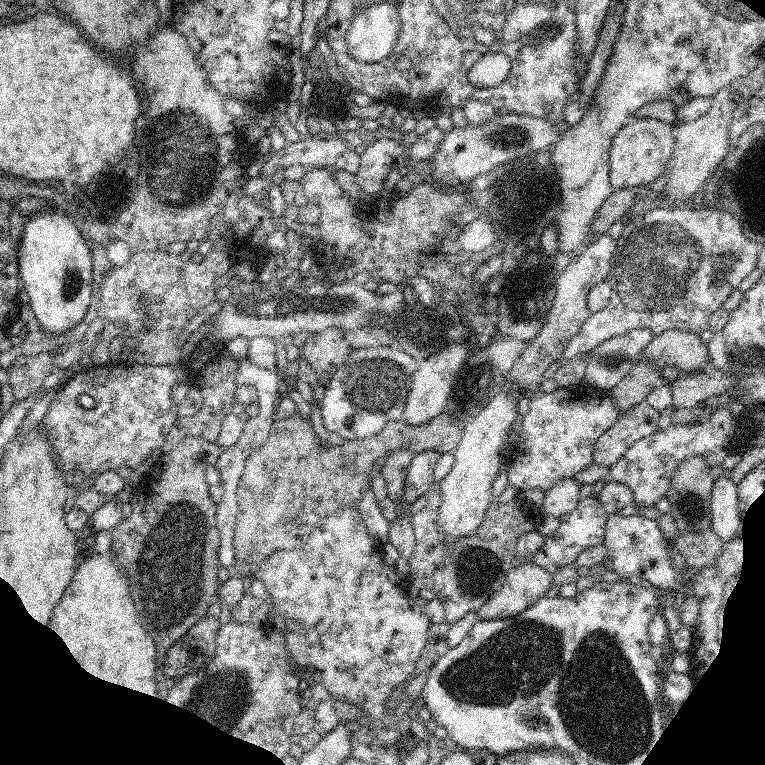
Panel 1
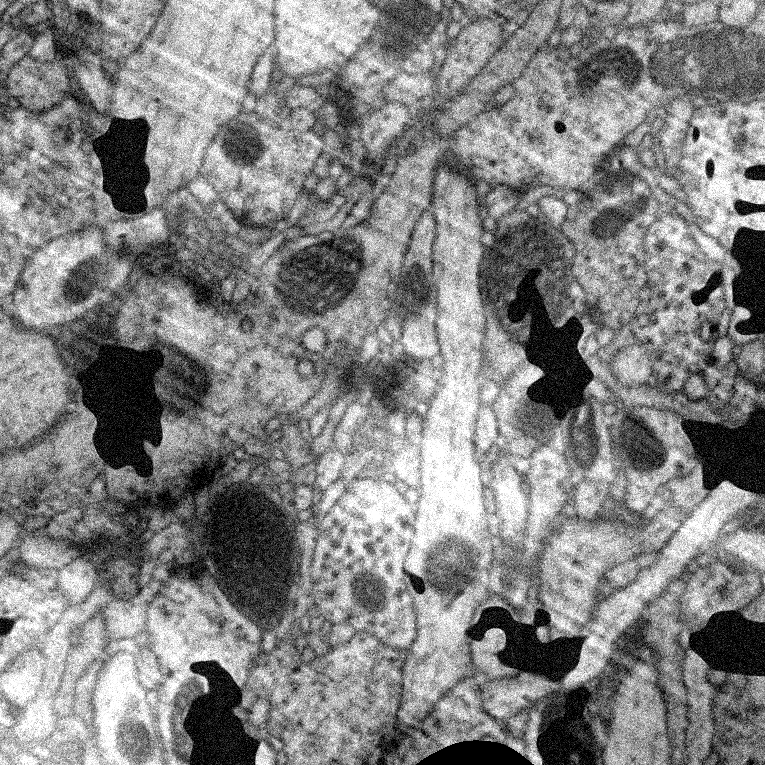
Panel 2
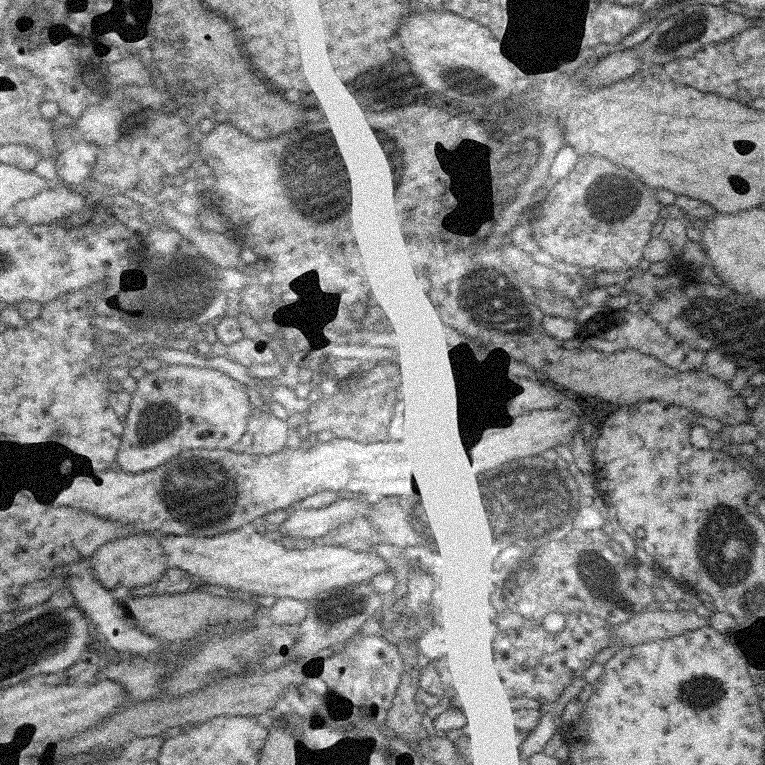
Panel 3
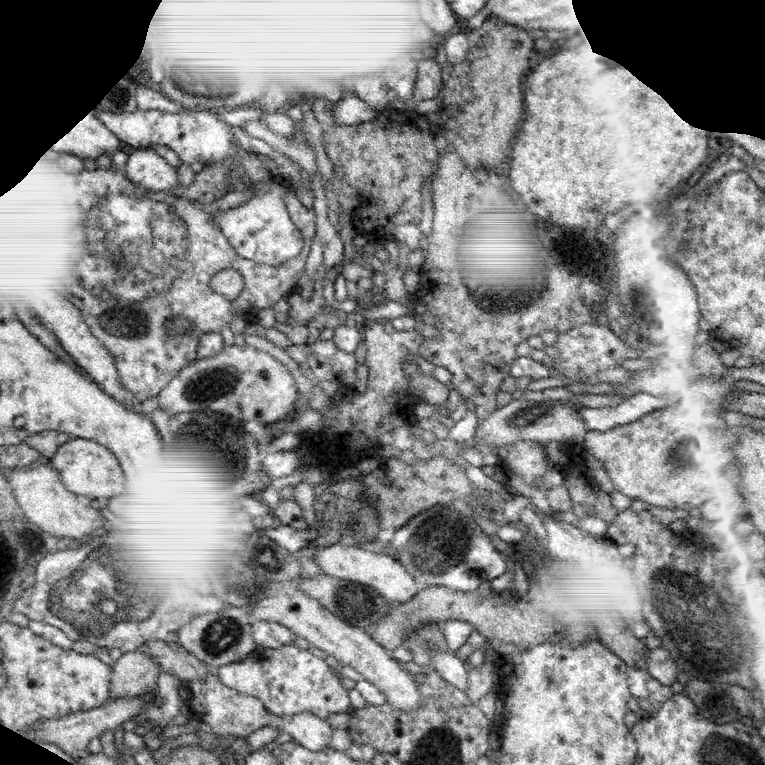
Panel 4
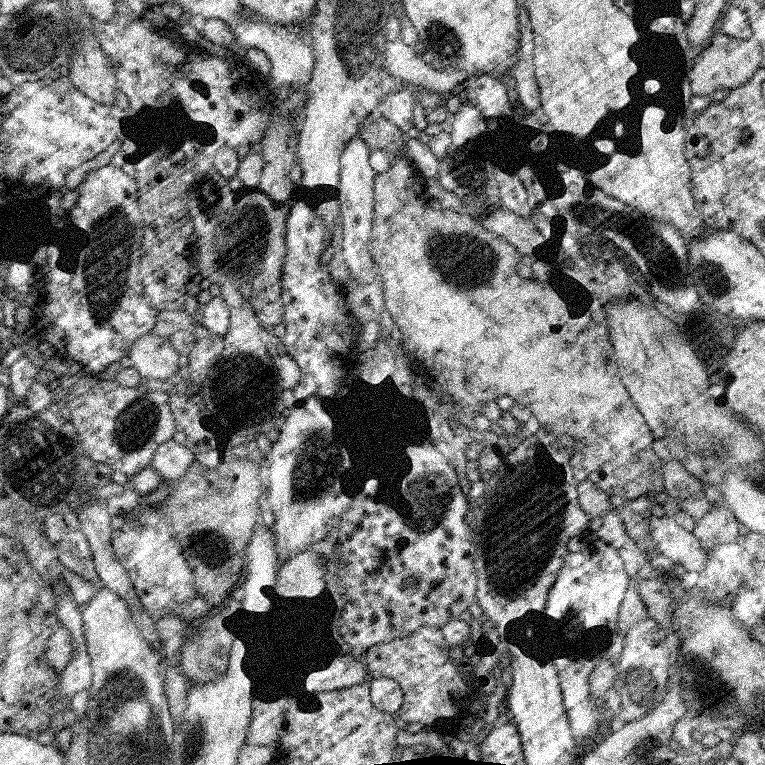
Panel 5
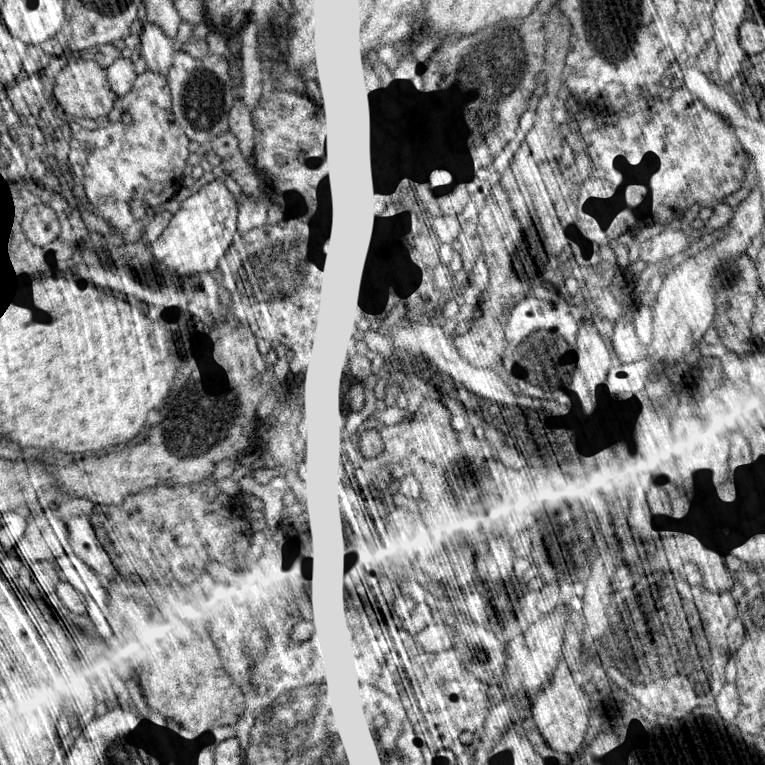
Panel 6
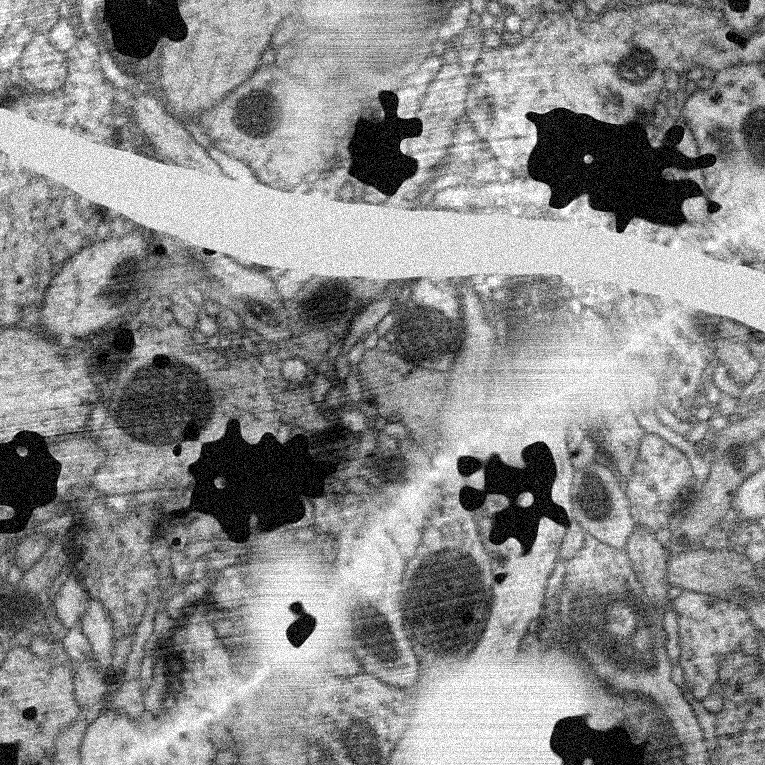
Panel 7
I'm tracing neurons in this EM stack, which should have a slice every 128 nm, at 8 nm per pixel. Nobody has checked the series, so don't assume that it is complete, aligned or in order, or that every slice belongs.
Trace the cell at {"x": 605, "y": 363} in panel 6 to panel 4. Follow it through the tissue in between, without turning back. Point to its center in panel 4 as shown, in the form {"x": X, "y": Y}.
{"x": 379, "y": 571}

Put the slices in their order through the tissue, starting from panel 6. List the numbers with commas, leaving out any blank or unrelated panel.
6, 1, 4, 7, 3, 2, 5

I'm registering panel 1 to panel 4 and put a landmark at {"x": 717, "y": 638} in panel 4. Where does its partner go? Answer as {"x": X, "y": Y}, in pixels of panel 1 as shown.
{"x": 162, "y": 595}

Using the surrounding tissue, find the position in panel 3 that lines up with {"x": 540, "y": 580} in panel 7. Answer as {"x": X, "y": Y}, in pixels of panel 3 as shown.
{"x": 241, "y": 585}

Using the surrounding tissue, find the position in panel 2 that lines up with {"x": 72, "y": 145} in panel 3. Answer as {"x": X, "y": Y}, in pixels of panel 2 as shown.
{"x": 89, "y": 615}

